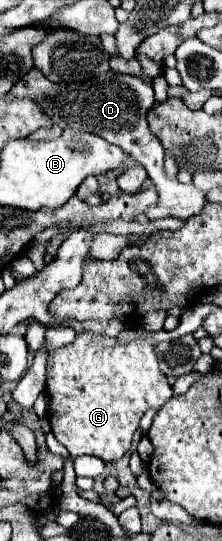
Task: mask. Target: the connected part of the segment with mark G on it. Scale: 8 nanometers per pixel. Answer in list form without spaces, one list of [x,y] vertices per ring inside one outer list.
[[[81,331],[71,345],[59,347],[47,369],[47,393],[51,397],[47,419],[55,439],[67,447],[71,457],[95,455],[103,461],[117,461],[131,447],[133,433],[145,411],[159,411],[171,397],[173,389],[159,369],[153,345],[145,339],[135,339],[131,345],[117,345],[117,339],[103,333]]]

